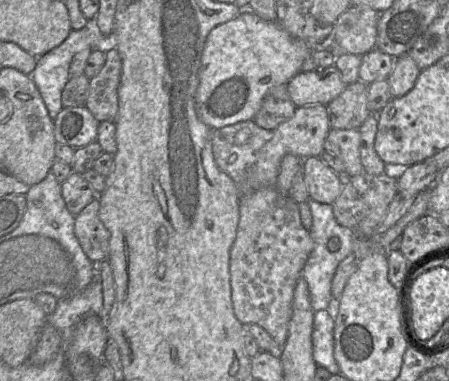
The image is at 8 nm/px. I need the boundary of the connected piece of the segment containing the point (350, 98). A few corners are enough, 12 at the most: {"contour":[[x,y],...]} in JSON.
{"contour":[[357,80],[328,105],[331,129],[358,129],[372,114]]}

